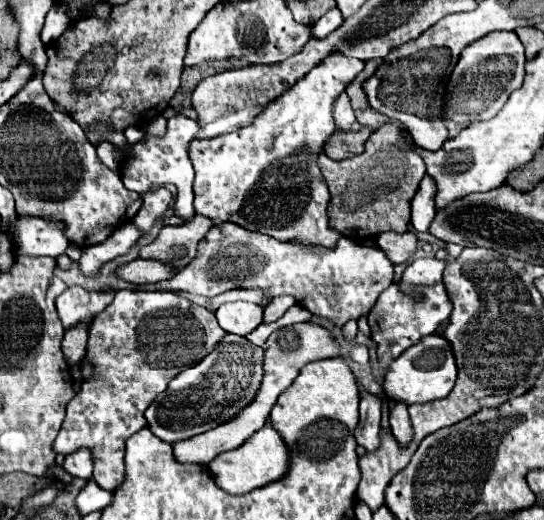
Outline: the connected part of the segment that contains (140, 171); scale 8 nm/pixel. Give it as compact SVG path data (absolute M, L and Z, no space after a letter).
M180 113L172 115L168 119L168 131L164 137L154 137L152 141L140 141L138 145L132 145L128 149L126 161L122 163L122 181L126 189L144 193L152 185L164 185L164 183L174 183L178 187L178 197L174 203L174 215L180 217L182 221L190 221L196 213L192 207L192 181L194 181L194 169L188 159L188 143L194 139L198 133L198 123L194 119L188 119Z

